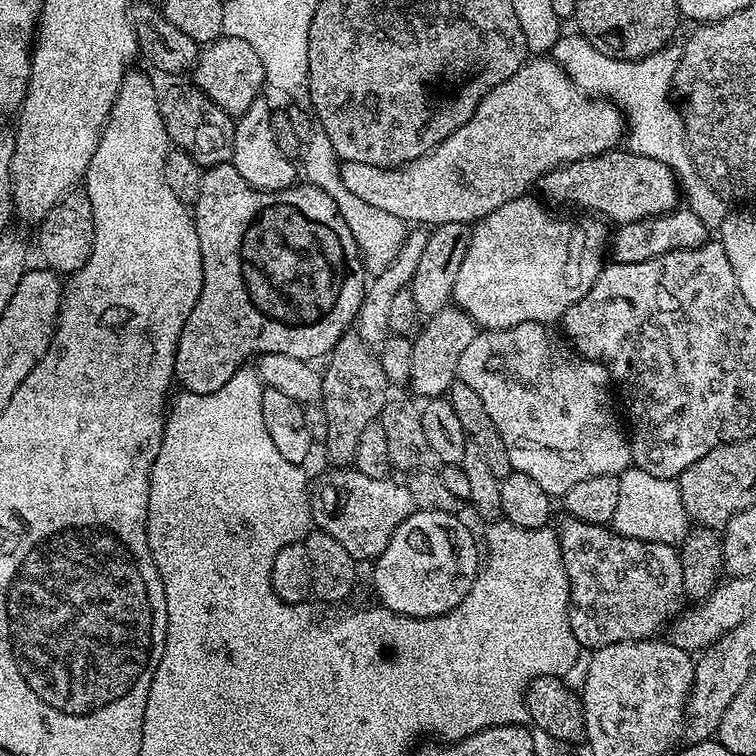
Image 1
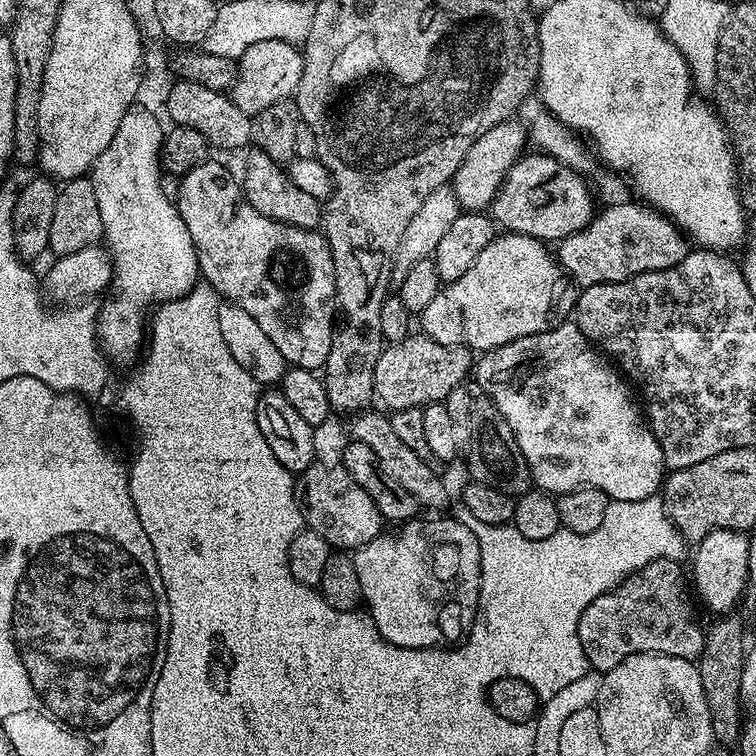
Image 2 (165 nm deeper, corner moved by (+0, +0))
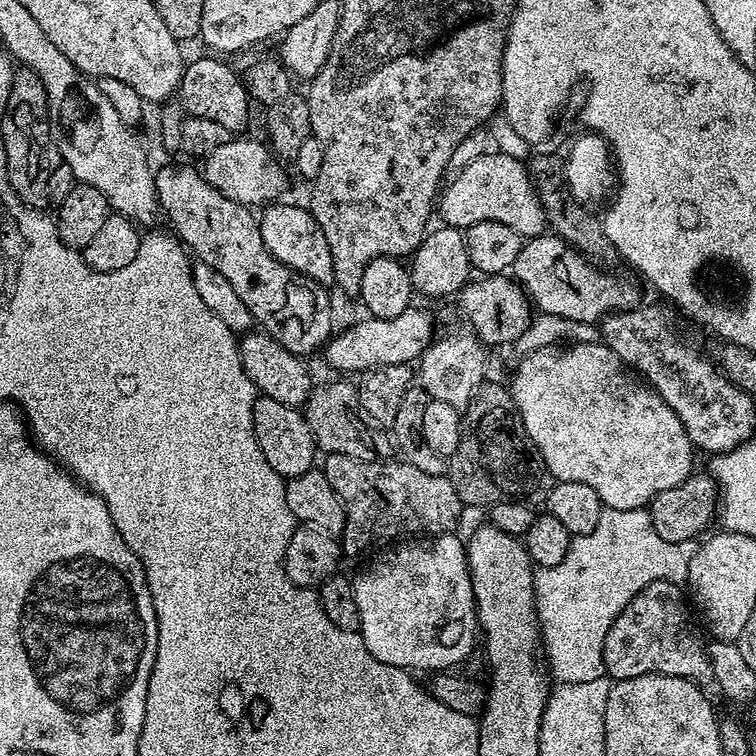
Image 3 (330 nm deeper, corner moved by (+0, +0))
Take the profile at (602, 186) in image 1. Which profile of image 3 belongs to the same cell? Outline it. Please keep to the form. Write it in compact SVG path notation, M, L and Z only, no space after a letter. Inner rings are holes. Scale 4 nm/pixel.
M486 154L457 171L447 181L438 196L438 216L449 228L461 230L474 226L474 222L502 222L510 230L518 230L521 238L539 236L546 228L544 204L528 175L525 161L515 160L506 154Z

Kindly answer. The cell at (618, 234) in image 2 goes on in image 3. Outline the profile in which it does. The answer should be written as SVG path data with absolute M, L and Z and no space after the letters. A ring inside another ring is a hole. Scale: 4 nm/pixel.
M541 234L524 240L518 258L510 269L517 284L524 289L527 299L537 304L539 311L572 318L577 322L593 323L605 314L627 310L637 303L640 292L628 280L611 276L601 270L577 248L572 248L555 234Z

